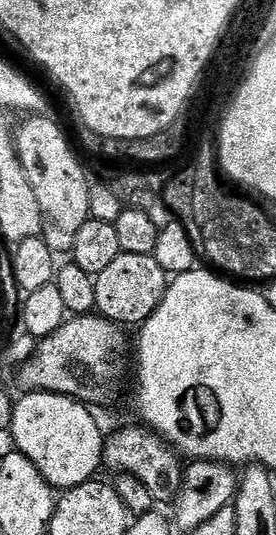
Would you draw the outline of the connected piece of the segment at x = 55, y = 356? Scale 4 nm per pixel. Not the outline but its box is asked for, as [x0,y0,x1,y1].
[19,313,126,408]

